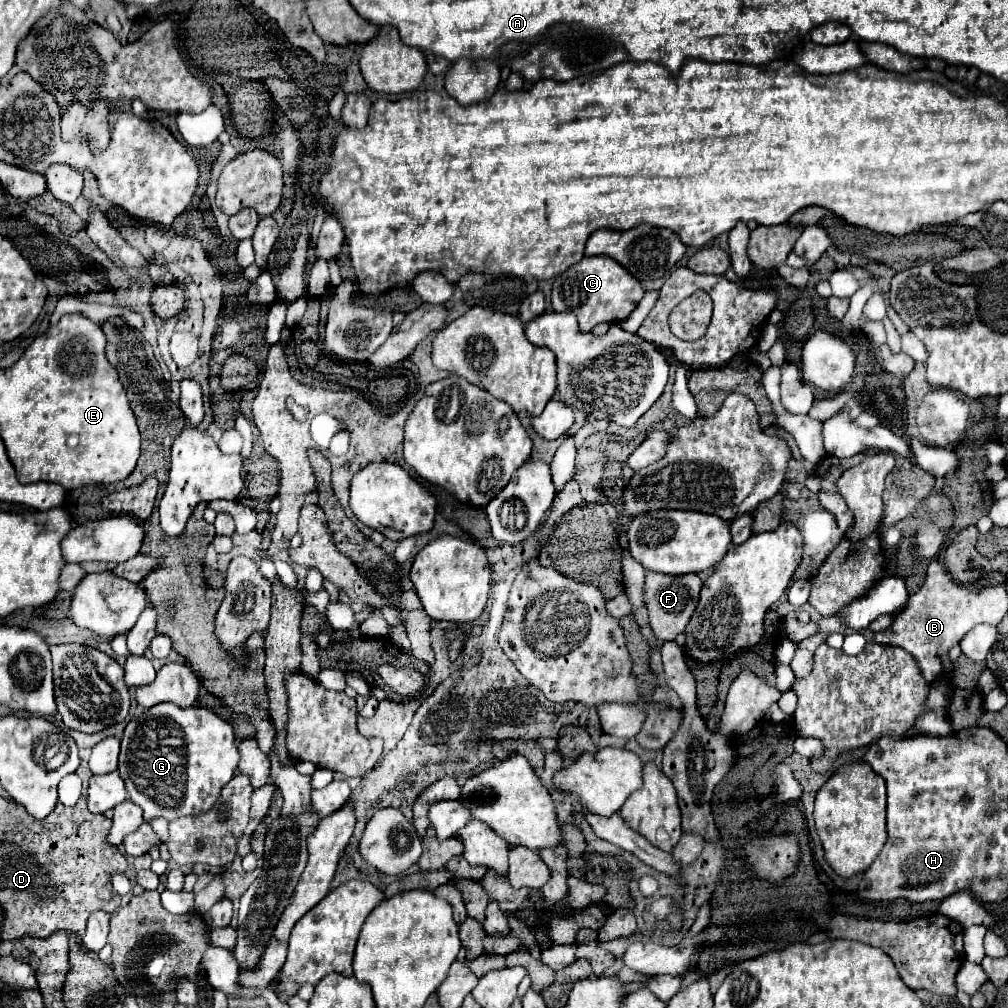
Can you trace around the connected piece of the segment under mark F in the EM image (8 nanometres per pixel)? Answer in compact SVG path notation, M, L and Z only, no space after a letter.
M646 573L646 585L644 585L644 601L650 615L652 631L658 637L658 643L674 641L678 633L684 631L684 627L690 621L690 615L694 615L694 607L698 605L702 589L702 579L694 573L688 575L664 575L664 573Z

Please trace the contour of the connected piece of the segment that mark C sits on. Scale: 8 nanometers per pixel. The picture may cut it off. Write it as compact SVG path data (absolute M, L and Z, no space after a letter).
M584 257L574 267L556 277L552 287L554 311L570 311L578 317L580 331L588 333L598 323L624 321L644 297L644 287L634 275L630 275L620 263L610 257Z

